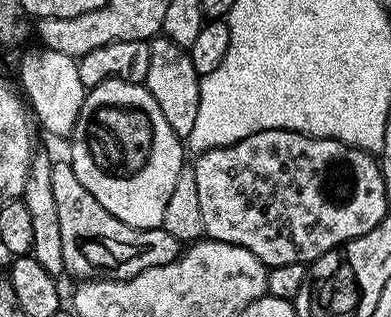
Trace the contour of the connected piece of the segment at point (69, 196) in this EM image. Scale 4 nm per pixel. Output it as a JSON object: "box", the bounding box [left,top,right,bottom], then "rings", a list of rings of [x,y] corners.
{"box":[50,162,182,281],"rings":[[[53,162],[50,169],[50,182],[54,193],[54,202],[58,209],[58,225],[62,232],[62,261],[64,270],[69,276],[77,275],[77,280],[80,281],[129,279],[146,269],[174,261],[180,254],[182,250],[180,240],[170,237],[170,233],[166,233],[163,227],[134,229],[130,225],[126,225],[126,221],[118,221],[118,217],[114,217],[114,213],[102,209],[102,205],[98,205],[98,201],[94,201],[94,197],[86,189],[86,185],[82,185],[82,181],[78,181],[71,162]]]}

